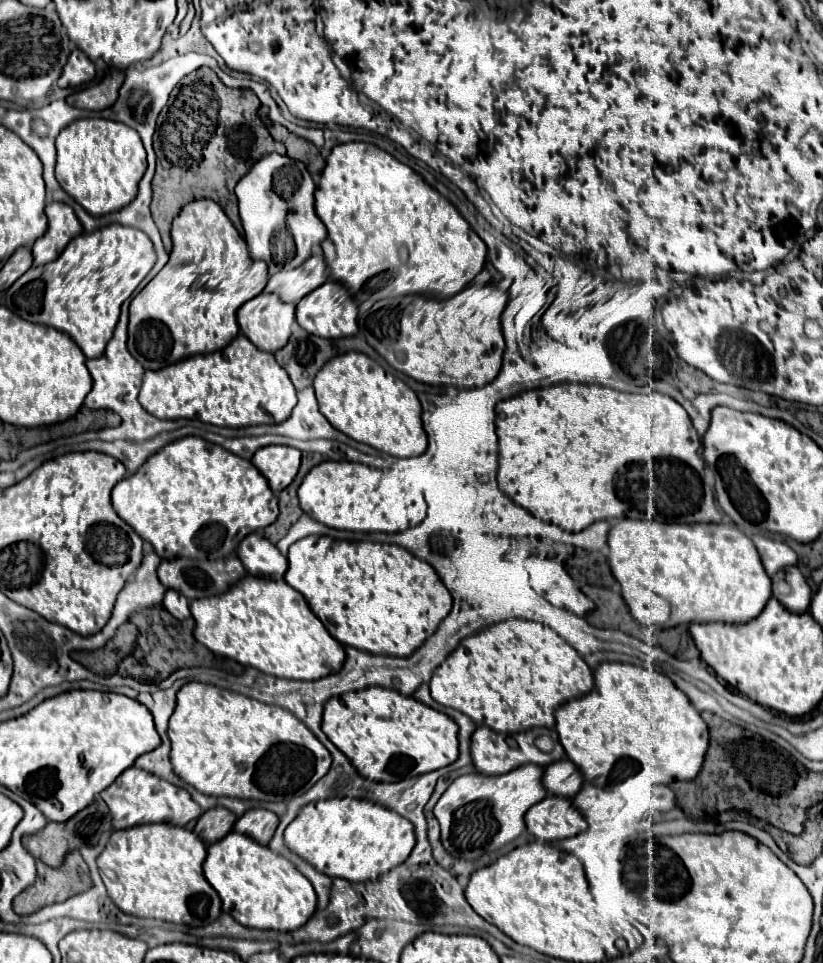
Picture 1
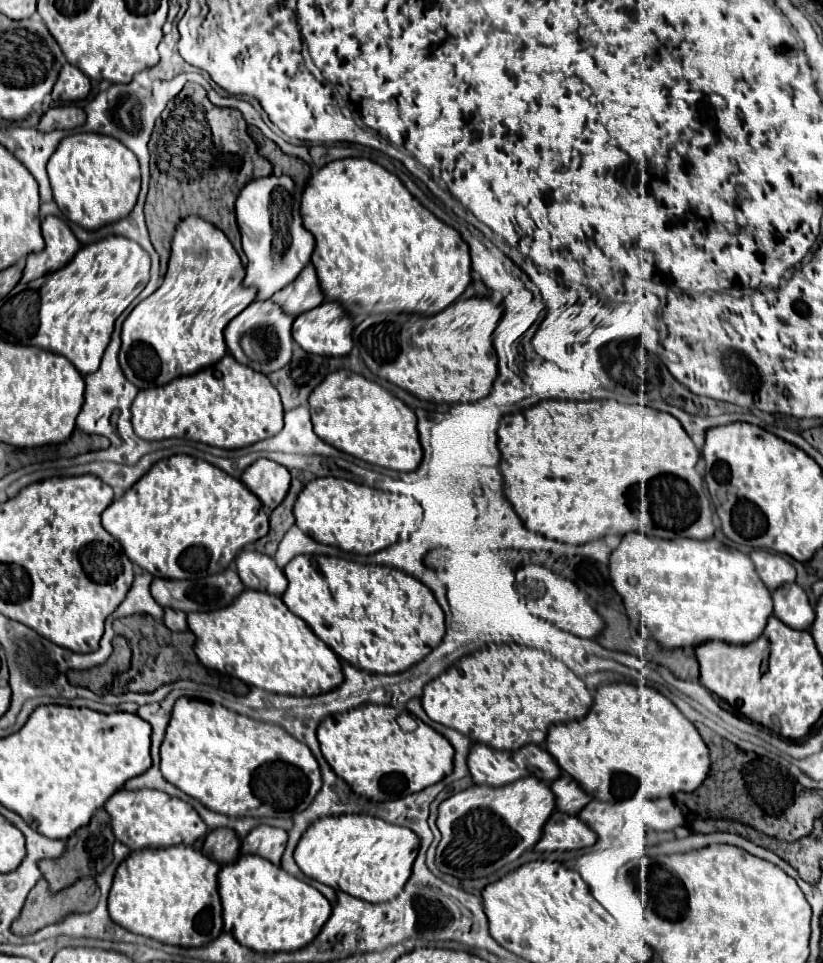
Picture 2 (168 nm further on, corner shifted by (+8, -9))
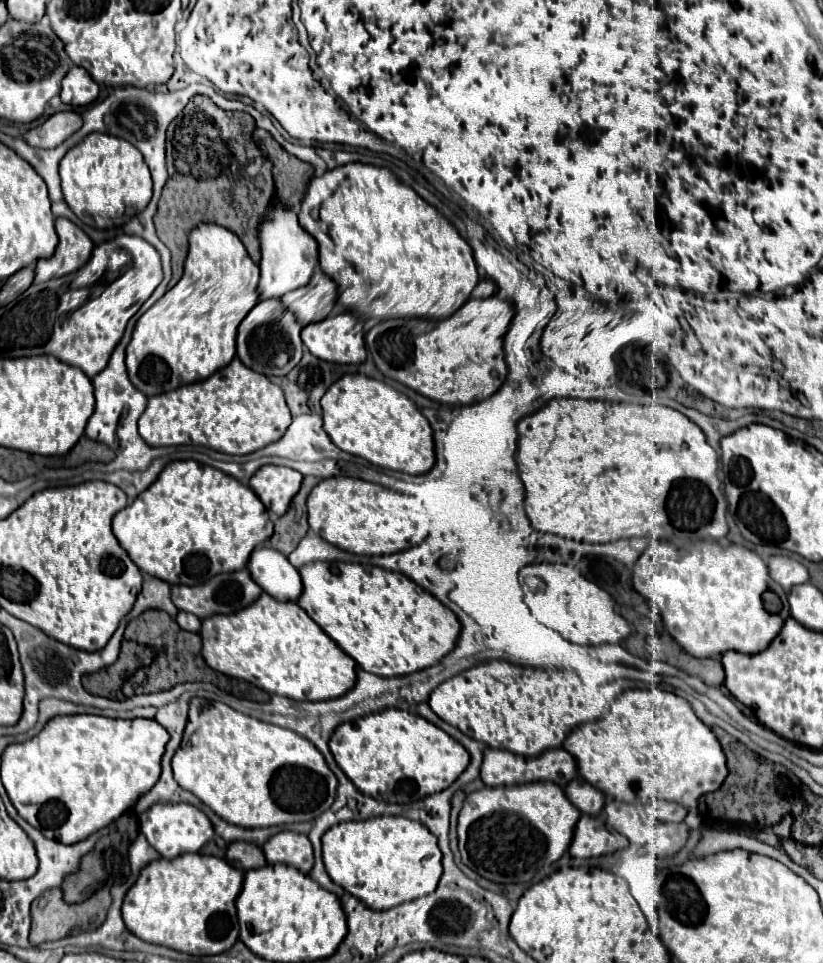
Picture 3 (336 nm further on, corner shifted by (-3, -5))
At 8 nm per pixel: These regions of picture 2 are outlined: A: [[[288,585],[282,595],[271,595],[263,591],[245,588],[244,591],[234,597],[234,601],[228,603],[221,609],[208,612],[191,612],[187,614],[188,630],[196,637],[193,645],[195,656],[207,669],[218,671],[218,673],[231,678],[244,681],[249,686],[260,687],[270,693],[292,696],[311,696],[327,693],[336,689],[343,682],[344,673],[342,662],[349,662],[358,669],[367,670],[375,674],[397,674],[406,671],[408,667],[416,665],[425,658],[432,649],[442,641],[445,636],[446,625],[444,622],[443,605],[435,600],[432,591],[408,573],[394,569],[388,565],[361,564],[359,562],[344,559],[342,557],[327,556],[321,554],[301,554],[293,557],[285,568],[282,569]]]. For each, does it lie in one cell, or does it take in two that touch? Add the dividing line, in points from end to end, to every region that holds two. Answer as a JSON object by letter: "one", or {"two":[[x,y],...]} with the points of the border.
{"A":{"two":[[280,595],[282,602],[342,661]]}}

